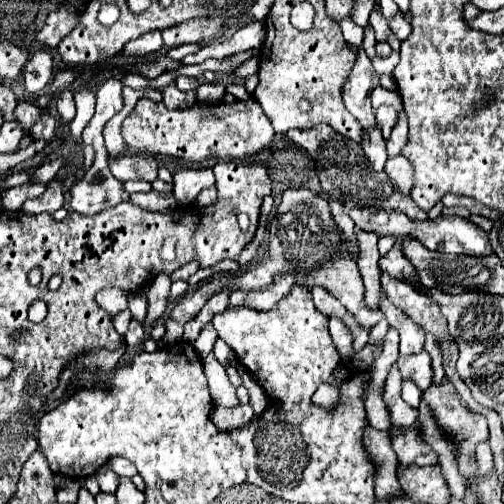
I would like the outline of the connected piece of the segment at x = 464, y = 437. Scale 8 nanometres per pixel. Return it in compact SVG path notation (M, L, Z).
M448 378L424 390L424 400L432 408L442 430L450 432L462 450L462 458L472 458L476 444L488 440L488 426L482 414L470 412Z

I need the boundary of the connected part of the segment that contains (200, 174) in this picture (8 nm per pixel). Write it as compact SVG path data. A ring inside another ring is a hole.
M190 168L174 170L172 194L176 198L176 208L178 206L190 206L196 200L196 196L204 188L210 188L212 184L214 184L214 174L212 174L210 168L202 168L202 170L190 170Z

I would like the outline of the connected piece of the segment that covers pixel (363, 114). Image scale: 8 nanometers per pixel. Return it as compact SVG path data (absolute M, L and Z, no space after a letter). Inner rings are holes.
M360 48L356 62L350 70L350 76L346 78L342 86L342 100L344 100L344 106L356 116L356 120L364 128L376 122L374 108L370 104L370 94L378 84L380 84L380 74L372 68L370 58Z

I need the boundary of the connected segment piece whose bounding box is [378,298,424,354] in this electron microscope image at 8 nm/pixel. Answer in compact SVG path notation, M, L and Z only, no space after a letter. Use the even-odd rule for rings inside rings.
M382 298L378 308L388 324L400 332L400 354L414 354L424 348L424 334L418 330L416 322L410 322L410 318L406 318L406 314L402 314L402 310L398 310L386 298Z

